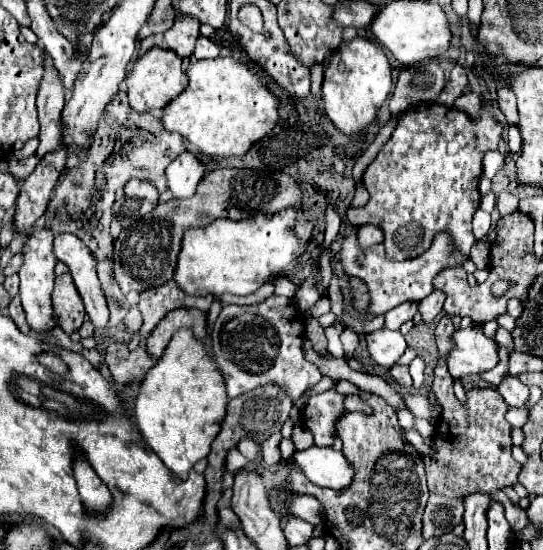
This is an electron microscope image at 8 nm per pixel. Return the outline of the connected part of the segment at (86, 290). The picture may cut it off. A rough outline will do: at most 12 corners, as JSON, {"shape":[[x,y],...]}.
{"shape":[[71,232],[55,236],[53,252],[69,266],[85,310],[97,330],[109,308],[95,256]]}

